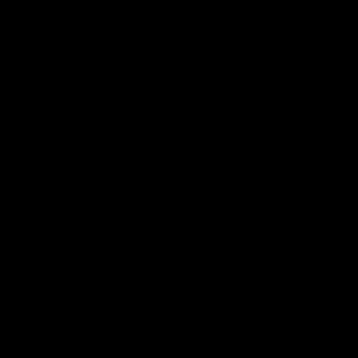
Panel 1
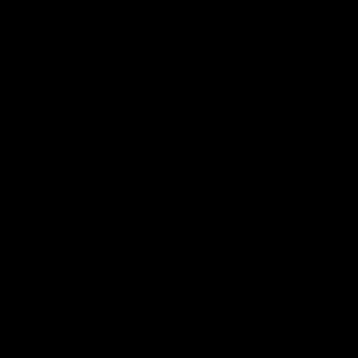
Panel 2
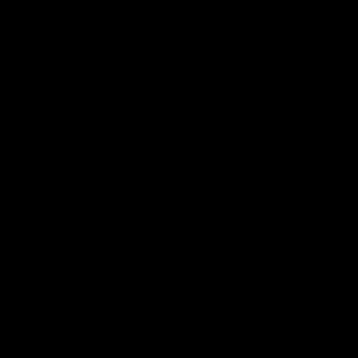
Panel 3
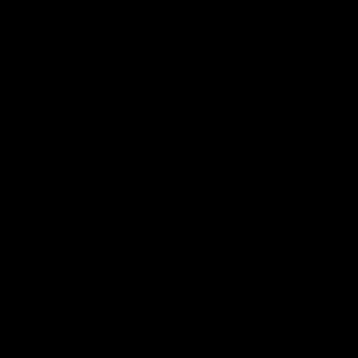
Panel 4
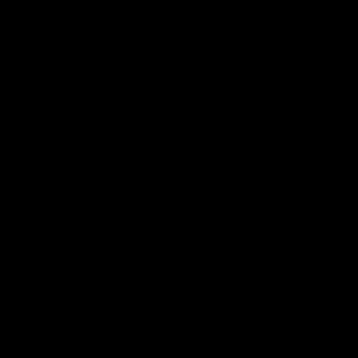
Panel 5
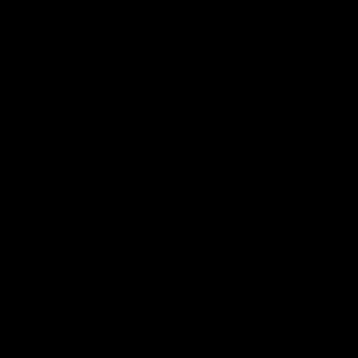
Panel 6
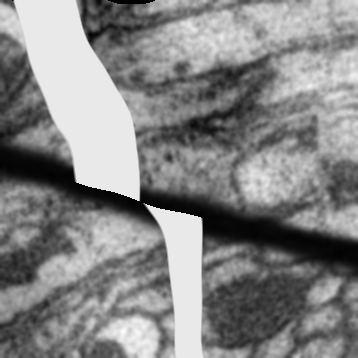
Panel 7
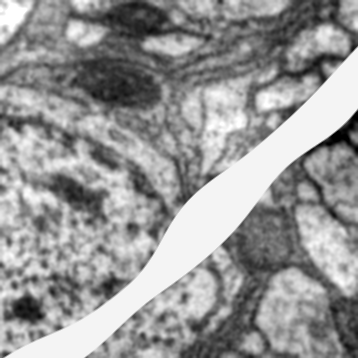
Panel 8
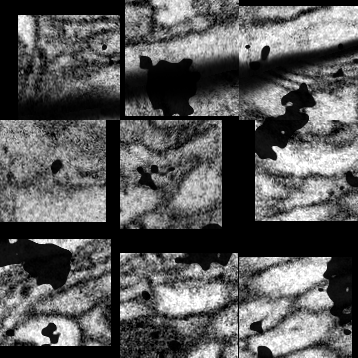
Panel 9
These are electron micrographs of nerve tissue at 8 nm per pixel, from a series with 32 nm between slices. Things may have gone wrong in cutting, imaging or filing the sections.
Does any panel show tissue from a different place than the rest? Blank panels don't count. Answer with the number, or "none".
8

